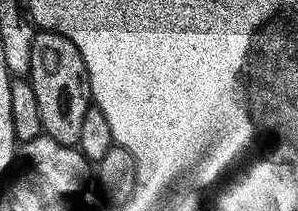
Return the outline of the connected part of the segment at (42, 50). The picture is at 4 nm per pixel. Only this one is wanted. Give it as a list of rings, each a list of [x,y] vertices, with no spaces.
[[[42,28],[33,35],[24,59],[24,76],[36,100],[38,130],[52,140],[73,143],[78,137],[84,103],[88,98],[88,75],[85,57],[75,39],[58,28]]]

